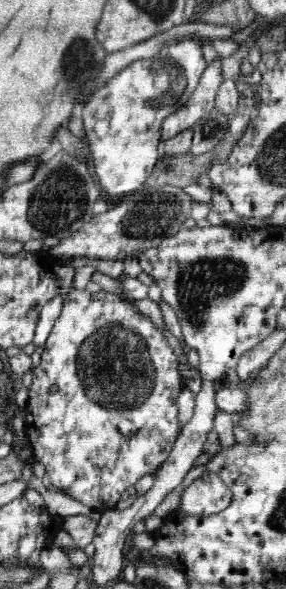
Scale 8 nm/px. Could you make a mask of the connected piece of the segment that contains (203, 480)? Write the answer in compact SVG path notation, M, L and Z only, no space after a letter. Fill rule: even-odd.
M206 471L184 490L178 508L195 517L212 516L230 506L232 494L232 489L217 474Z

